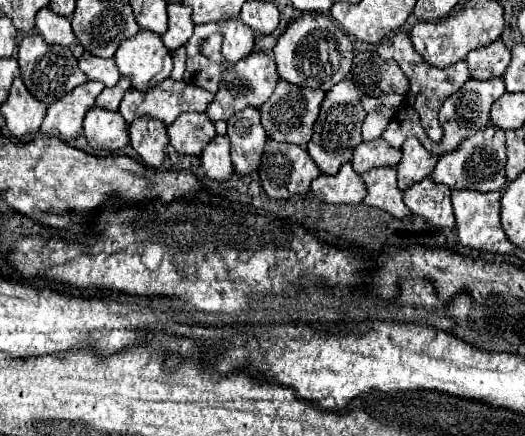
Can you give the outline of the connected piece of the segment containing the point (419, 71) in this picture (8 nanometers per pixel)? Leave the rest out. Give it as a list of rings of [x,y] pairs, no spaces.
[[[395,32],[395,34],[387,36],[387,38],[379,44],[377,50],[379,50],[381,58],[391,58],[391,60],[395,60],[395,62],[401,66],[403,74],[409,78],[409,84],[411,84],[405,100],[407,100],[409,106],[413,106],[413,108],[419,112],[421,124],[423,124],[427,136],[429,136],[431,140],[439,142],[443,130],[441,130],[439,124],[433,124],[433,118],[437,118],[439,108],[441,108],[441,102],[443,102],[447,96],[451,96],[455,90],[459,90],[459,88],[469,80],[467,62],[461,60],[461,62],[457,62],[455,66],[449,66],[449,68],[433,68],[433,66],[429,66],[429,64],[413,50],[413,44],[411,44],[411,40],[409,40],[409,34],[405,34],[405,32]]]

